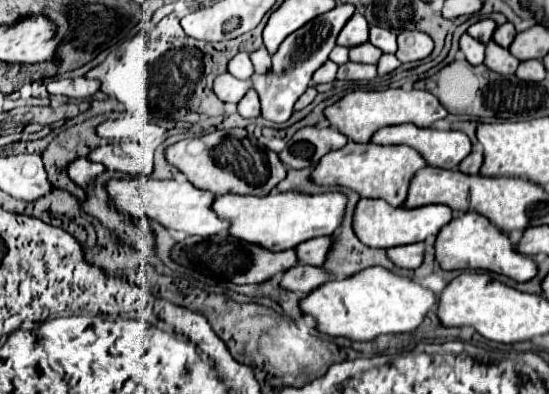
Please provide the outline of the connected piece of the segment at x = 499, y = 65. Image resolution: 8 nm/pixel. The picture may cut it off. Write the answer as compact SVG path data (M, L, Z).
M490 40L490 42L486 44L486 60L484 60L484 64L486 64L490 70L508 76L508 74L514 74L514 72L516 72L516 68L518 68L520 62L518 62L506 48L502 48L502 46L498 46L494 40Z

